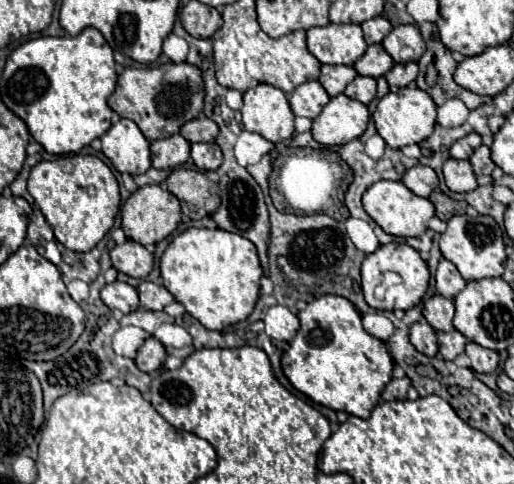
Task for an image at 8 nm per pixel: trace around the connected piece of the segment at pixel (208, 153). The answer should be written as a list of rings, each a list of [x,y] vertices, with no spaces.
[[[215,142],[191,144],[191,158],[199,170],[217,170],[223,162],[221,148]]]

